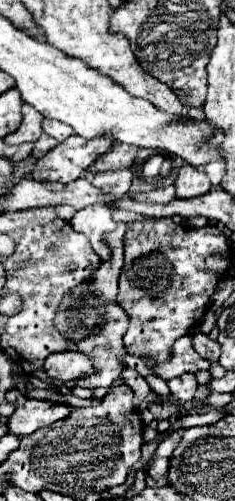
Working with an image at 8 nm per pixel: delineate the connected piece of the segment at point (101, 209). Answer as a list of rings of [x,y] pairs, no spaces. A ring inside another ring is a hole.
[[[101,202],[101,204],[93,204],[87,208],[81,208],[75,212],[75,216],[71,218],[71,226],[77,232],[83,232],[89,240],[93,250],[99,254],[99,258],[105,262],[111,258],[109,248],[103,244],[103,234],[111,232],[116,228],[116,223],[112,220],[115,208]]]

